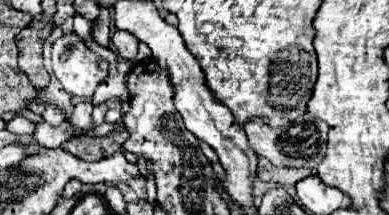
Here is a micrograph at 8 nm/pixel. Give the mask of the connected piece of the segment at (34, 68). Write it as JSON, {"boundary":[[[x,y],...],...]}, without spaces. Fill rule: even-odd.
{"boundary":[[[33,19],[33,23],[17,35],[19,69],[35,87],[47,87],[49,83],[49,73],[43,67],[43,43],[51,35],[51,29],[53,25],[43,25]]]}

